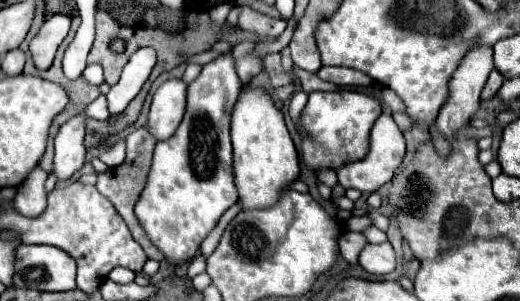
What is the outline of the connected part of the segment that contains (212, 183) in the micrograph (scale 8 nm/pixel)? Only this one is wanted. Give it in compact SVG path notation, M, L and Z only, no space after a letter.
M231 51L219 55L215 61L207 63L199 77L187 85L187 105L185 115L173 137L159 141L153 153L153 163L147 175L145 189L135 203L135 217L147 233L149 241L165 255L165 261L171 267L195 257L203 239L215 229L221 215L239 199L235 173L233 173L233 149L231 149L231 113L237 101L239 91L243 89L241 79L235 71L235 57Z

